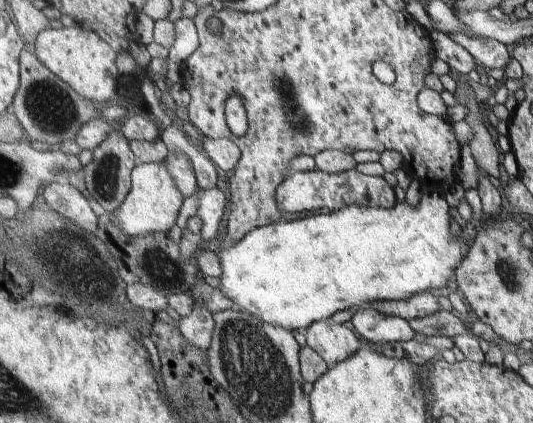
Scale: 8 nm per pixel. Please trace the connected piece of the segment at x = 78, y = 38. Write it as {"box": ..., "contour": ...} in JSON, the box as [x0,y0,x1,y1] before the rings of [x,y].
{"box":[33,22,120,101],"contour":[[[78,22],[70,27],[44,30],[33,48],[38,58],[54,72],[69,83],[82,98],[90,101],[113,99],[116,80],[120,76],[118,70],[118,51],[110,46],[106,39],[96,31],[88,30]]]}

